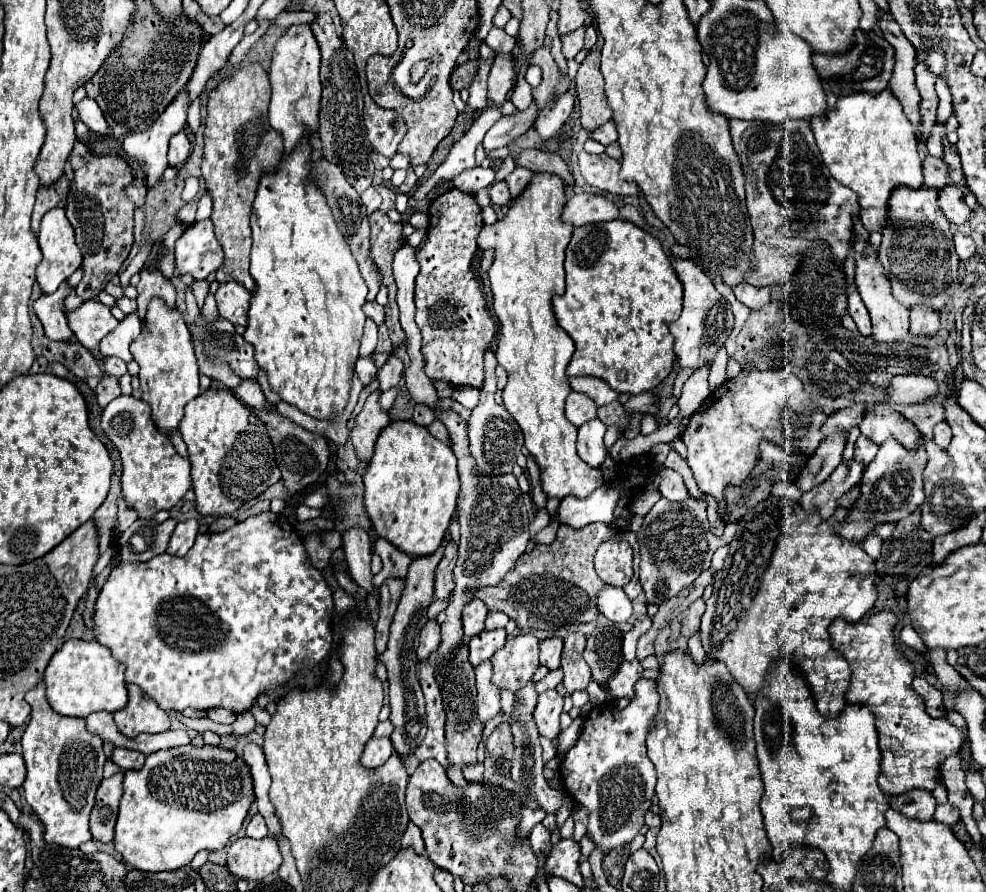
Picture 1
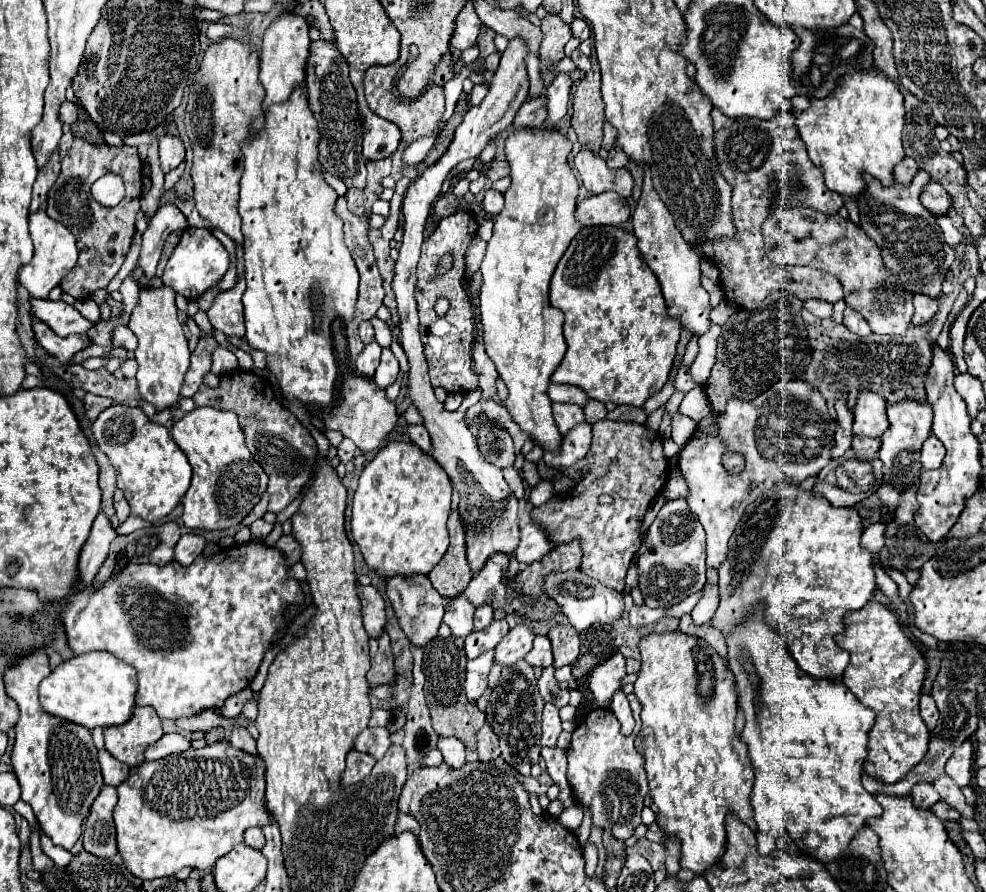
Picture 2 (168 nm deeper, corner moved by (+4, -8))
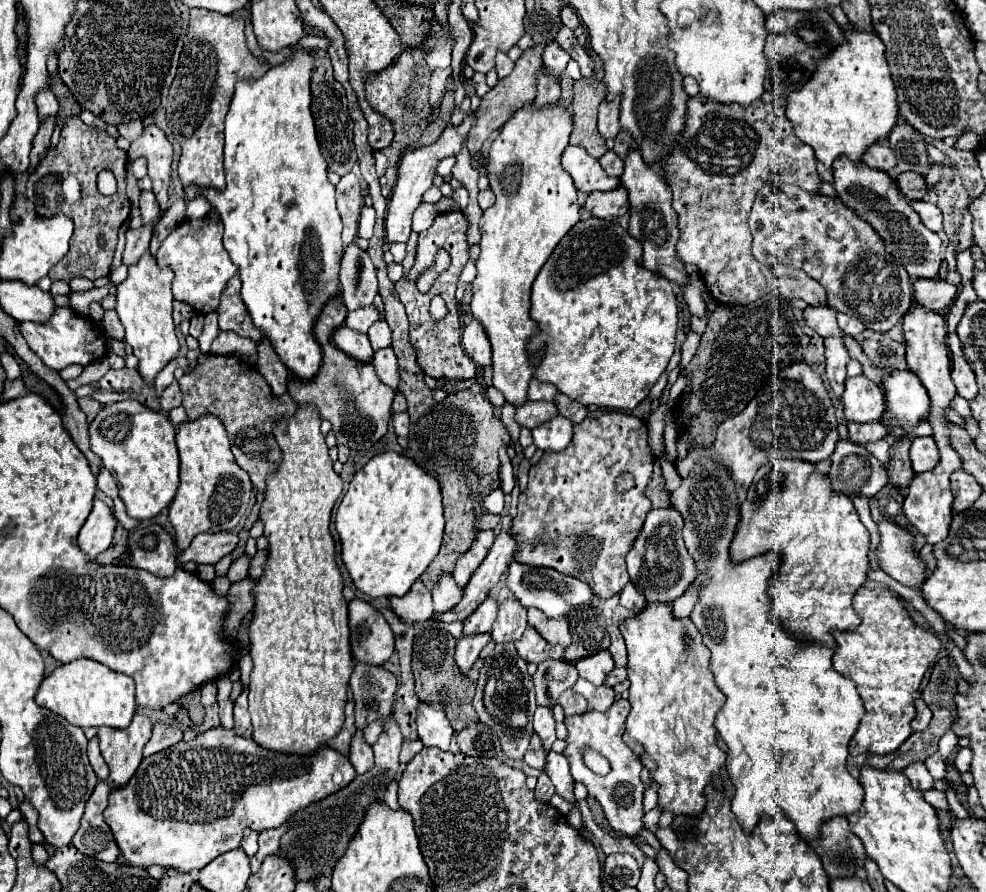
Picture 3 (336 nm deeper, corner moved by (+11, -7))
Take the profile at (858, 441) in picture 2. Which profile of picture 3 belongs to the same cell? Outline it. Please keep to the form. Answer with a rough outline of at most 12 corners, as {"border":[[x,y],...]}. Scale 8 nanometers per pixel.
{"border":[[882,420],[848,424],[852,442],[876,442],[888,436]]}

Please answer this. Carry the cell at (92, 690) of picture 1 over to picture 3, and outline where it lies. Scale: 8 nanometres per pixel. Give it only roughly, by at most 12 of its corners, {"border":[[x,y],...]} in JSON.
{"border":[[80,658],[56,668],[38,706],[80,728],[128,728],[134,680]]}

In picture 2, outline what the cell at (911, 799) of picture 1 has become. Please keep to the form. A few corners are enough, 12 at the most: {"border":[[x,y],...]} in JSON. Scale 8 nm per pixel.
{"border":[[931,783],[911,789],[915,807],[931,809],[939,801]]}

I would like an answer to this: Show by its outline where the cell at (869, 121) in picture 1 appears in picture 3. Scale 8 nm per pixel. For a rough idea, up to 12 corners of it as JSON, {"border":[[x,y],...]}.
{"border":[[878,32],[844,44],[786,98],[816,158],[862,162],[898,118]]}

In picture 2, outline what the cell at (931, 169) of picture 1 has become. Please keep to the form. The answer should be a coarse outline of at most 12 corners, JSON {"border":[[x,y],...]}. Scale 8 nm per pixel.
{"border":[[913,157],[895,167],[895,181],[909,185],[919,171]]}

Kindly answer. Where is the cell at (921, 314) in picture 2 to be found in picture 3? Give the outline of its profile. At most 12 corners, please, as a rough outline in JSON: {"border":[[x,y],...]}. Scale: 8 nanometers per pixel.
{"border":[[942,278],[918,280],[914,296],[928,310],[944,312],[958,288]]}

